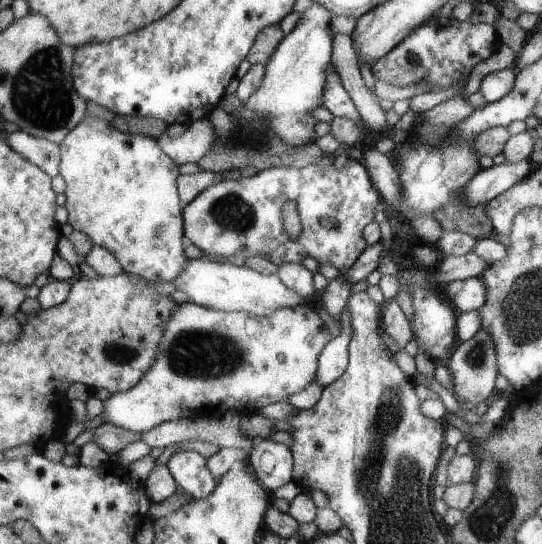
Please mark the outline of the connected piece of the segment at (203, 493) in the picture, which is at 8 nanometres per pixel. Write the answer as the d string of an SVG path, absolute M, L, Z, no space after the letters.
M196 452L169 453L163 459L164 465L177 483L194 501L201 501L208 498L215 492L217 484L214 476L210 473L207 460Z

